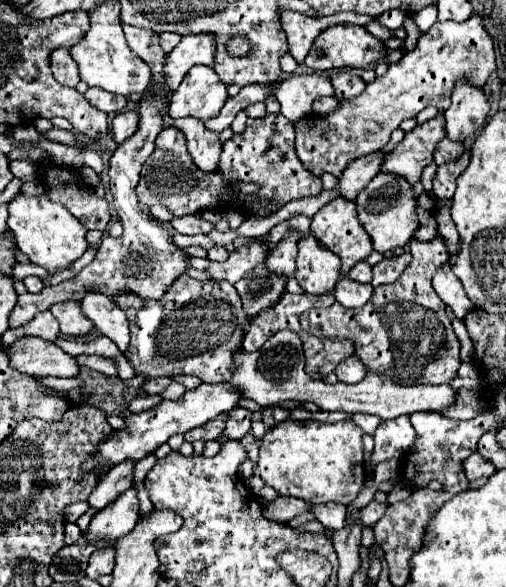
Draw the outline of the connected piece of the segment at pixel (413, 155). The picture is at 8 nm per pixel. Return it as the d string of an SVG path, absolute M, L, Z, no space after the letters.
M440 111L434 119L416 125L406 137L396 145L392 153L386 155L382 171L394 171L406 177L412 185L420 181L422 169L432 163L434 149L444 137L444 113Z

